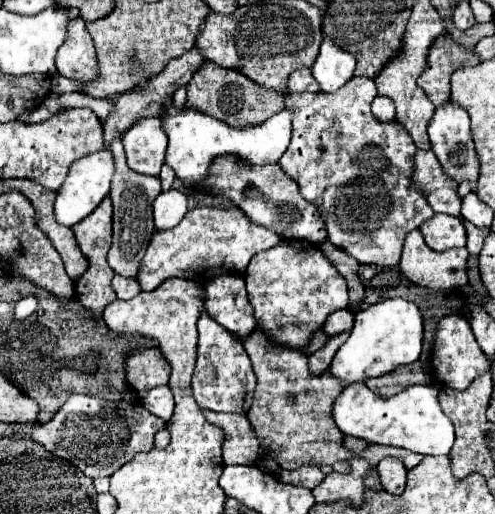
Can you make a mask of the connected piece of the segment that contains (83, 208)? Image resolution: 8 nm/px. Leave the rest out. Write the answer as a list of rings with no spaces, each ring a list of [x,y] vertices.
[[[106,149],[92,153],[90,157],[82,157],[82,161],[76,161],[70,167],[70,173],[64,185],[60,187],[56,203],[54,203],[54,213],[56,213],[58,223],[70,227],[82,221],[84,217],[88,217],[98,207],[98,203],[108,195],[112,175],[114,175],[114,159],[112,159],[112,153]]]

